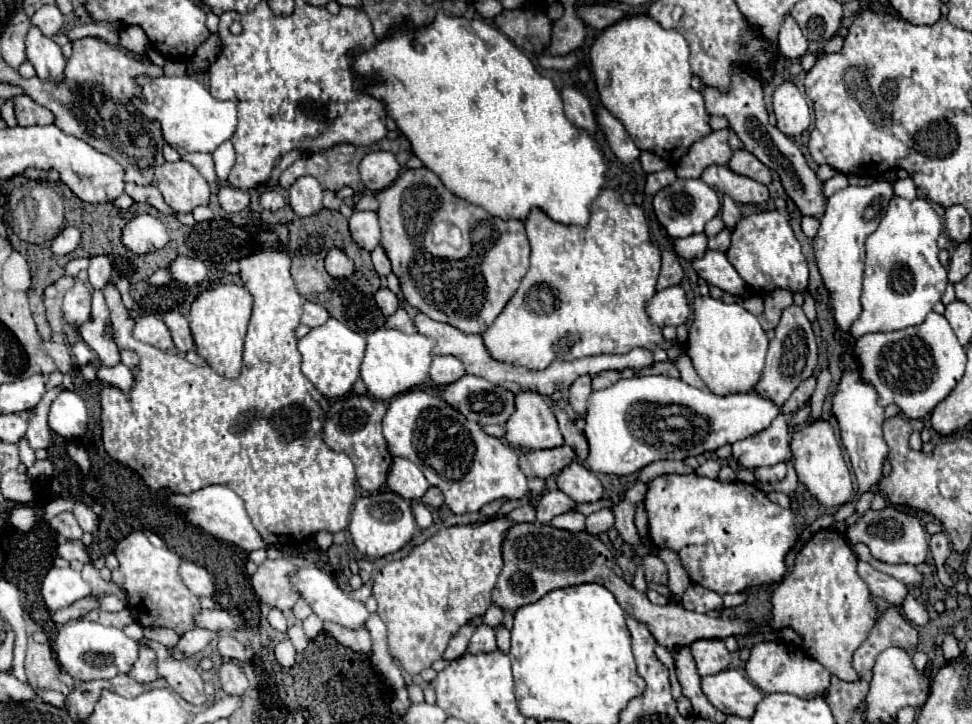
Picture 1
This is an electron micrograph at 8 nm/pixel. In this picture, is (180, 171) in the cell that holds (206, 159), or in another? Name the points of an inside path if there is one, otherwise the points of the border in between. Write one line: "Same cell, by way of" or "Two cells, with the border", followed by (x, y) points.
Two cells, with the border (185, 159), (189, 160), (206, 179), (206, 182), (213, 186)

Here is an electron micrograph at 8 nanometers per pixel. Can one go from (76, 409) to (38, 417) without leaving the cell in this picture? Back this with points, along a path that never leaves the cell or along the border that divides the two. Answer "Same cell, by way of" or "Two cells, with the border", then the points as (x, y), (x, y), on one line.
Two cells, with the border (52, 434), (47, 421), (48, 412), (54, 398), (64, 389)

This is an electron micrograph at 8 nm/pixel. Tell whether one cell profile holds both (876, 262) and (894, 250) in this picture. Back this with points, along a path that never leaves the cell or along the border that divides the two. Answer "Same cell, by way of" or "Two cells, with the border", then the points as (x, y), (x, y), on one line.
Same cell, by way of (872, 257)

